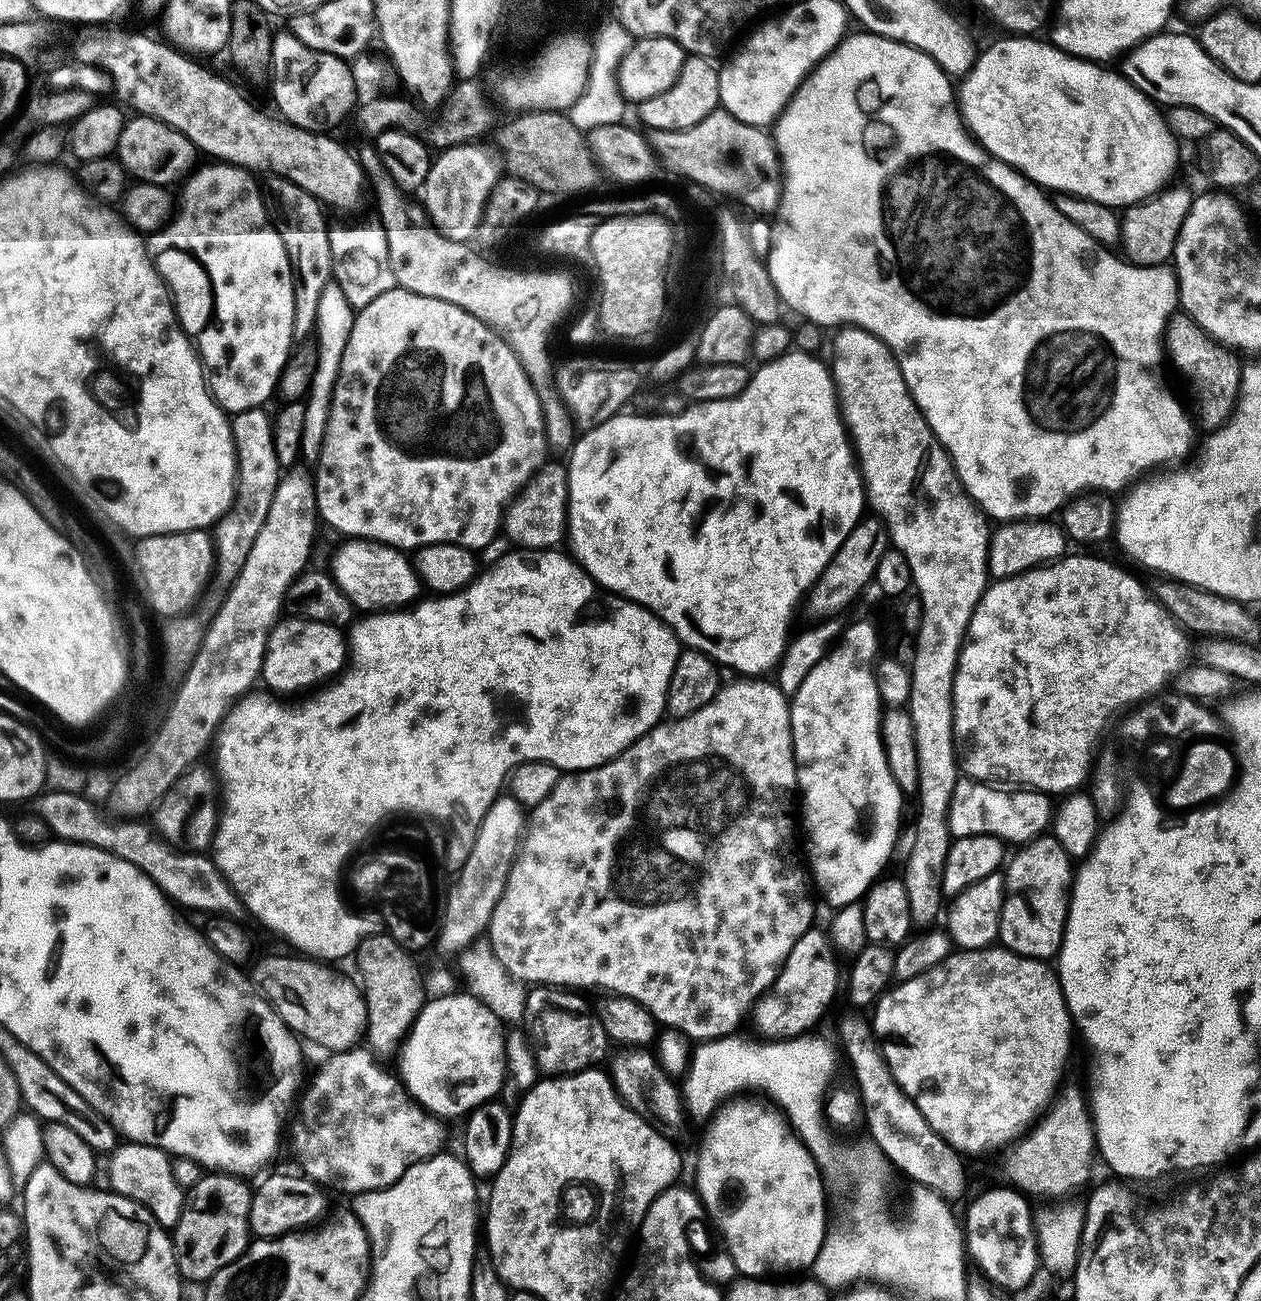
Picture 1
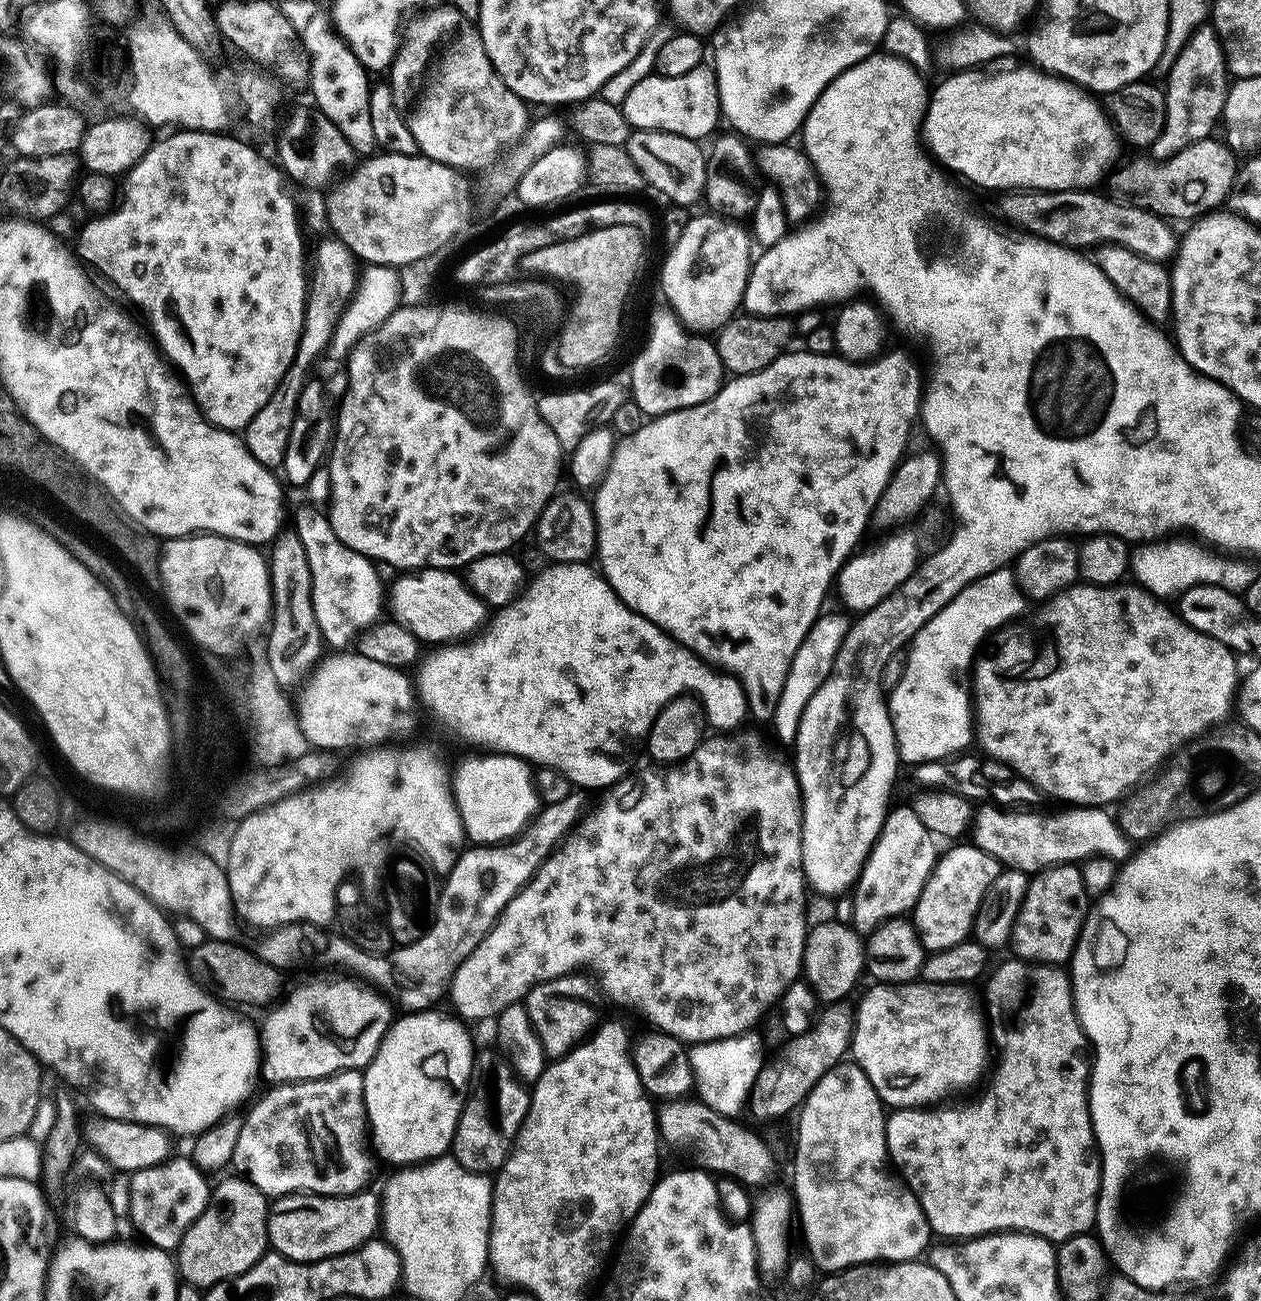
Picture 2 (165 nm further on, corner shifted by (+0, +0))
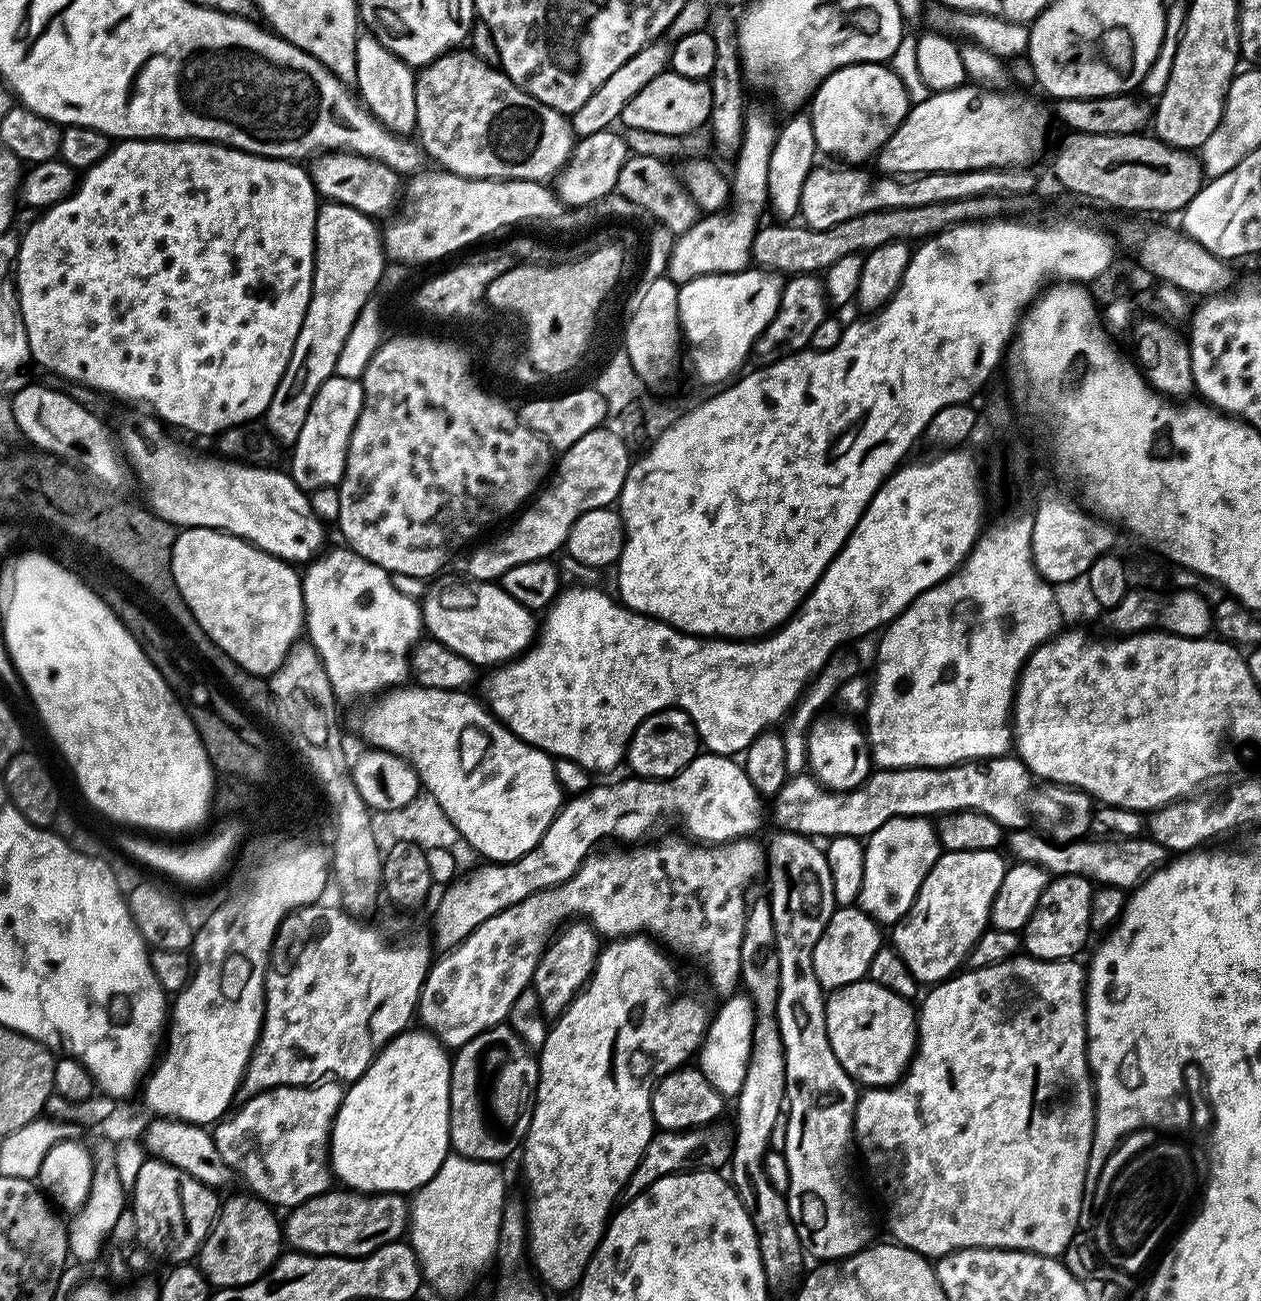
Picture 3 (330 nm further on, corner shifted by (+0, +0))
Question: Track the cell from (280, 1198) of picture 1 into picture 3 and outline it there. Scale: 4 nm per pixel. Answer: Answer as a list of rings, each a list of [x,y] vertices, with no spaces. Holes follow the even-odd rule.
[[[329,1190],[327,1192],[323,1192],[322,1194],[318,1194],[314,1198],[310,1198],[306,1202],[302,1202],[298,1205],[298,1207],[291,1209],[287,1213],[288,1221],[285,1219],[282,1224],[282,1236],[286,1241],[287,1247],[289,1249],[298,1251],[298,1252],[307,1252],[310,1256],[369,1256],[372,1252],[377,1252],[379,1248],[382,1246],[386,1246],[387,1244],[397,1243],[401,1239],[400,1236],[409,1231],[410,1228],[410,1200],[407,1195],[398,1193],[398,1192],[377,1192],[375,1194],[365,1194],[363,1192],[354,1192],[351,1190],[339,1190],[340,1192],[336,1192],[337,1190]]]

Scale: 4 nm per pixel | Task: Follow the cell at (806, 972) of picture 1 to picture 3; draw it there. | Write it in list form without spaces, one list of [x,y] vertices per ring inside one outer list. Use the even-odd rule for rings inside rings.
[[[859,906],[837,907],[822,938],[818,938],[818,946],[814,948],[814,972],[818,974],[820,985],[826,990],[835,990],[865,979],[870,962],[874,962],[874,956],[882,947],[880,931],[882,928],[876,919]]]

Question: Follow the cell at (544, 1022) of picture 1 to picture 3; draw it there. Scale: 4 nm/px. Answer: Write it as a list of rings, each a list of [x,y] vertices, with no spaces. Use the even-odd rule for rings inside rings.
[[[569,922],[552,937],[551,944],[544,951],[544,956],[536,967],[531,983],[531,987],[538,994],[545,1016],[555,1018],[568,1009],[572,999],[583,990],[592,977],[601,947],[601,937],[587,922]]]

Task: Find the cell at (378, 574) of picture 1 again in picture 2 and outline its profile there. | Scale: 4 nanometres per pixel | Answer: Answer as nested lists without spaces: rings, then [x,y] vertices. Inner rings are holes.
[[[446,568],[408,570],[391,581],[386,592],[386,608],[391,619],[408,628],[421,642],[438,646],[443,642],[456,642],[475,633],[485,623],[486,605],[468,589],[455,571]]]

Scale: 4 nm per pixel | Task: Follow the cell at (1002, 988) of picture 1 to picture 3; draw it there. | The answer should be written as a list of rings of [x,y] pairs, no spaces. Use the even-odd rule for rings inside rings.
[[[867,978],[854,982],[850,986],[835,989],[825,999],[826,1030],[830,1038],[830,1046],[838,1058],[838,1062],[861,1085],[873,1084],[873,1089],[879,1090],[895,1086],[904,1079],[914,1055],[918,1052],[918,1017],[913,1001],[894,994],[894,990],[886,990],[886,986],[875,984]]]

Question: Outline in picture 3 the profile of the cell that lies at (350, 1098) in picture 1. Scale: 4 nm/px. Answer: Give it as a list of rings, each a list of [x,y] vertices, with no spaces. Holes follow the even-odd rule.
[[[321,1082],[311,1086],[268,1088],[256,1096],[247,1097],[240,1109],[237,1107],[231,1115],[215,1125],[214,1135],[218,1154],[222,1154],[229,1169],[235,1175],[237,1172],[252,1187],[249,1189],[265,1204],[277,1209],[294,1209],[302,1202],[333,1187],[334,1177],[330,1163],[332,1124],[344,1101],[345,1091],[343,1083]]]

